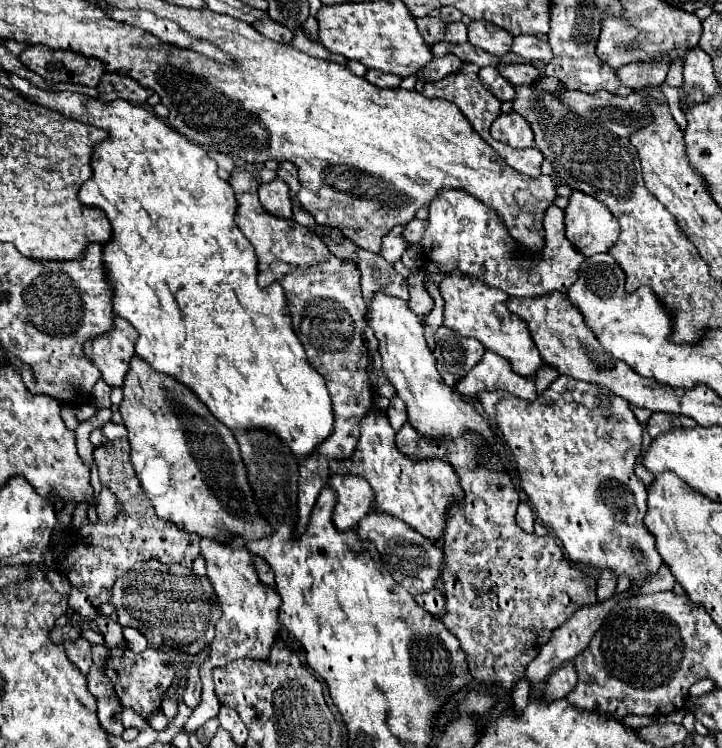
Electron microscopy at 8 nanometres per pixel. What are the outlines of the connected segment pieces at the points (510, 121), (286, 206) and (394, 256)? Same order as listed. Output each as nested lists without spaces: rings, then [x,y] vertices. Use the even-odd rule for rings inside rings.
[[[502,113],[490,127],[490,133],[494,139],[516,147],[516,149],[524,149],[524,147],[534,147],[534,133],[528,125],[528,121],[520,115],[520,113]]]
[[[274,179],[270,183],[260,183],[258,187],[260,203],[262,207],[280,219],[290,219],[292,217],[292,201],[288,195],[288,185],[280,179]]]
[[[402,227],[392,229],[388,235],[382,237],[382,249],[380,249],[380,257],[384,257],[388,263],[396,263],[402,253],[406,251],[406,241],[402,239]]]

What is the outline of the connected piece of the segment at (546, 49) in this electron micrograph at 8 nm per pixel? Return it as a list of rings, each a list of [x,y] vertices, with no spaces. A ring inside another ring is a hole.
[[[518,35],[518,37],[514,37],[512,53],[526,59],[526,61],[542,59],[542,61],[548,63],[552,59],[552,49],[550,49],[548,41],[540,41],[534,35]]]

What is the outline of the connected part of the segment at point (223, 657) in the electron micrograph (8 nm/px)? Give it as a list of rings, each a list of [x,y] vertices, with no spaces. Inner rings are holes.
[[[202,539],[200,541],[202,555],[206,559],[206,575],[216,591],[216,597],[222,607],[222,617],[216,625],[216,637],[210,643],[212,653],[210,657],[200,665],[200,677],[202,677],[202,699],[194,707],[190,719],[184,725],[184,731],[196,731],[200,725],[204,725],[208,719],[218,715],[220,703],[214,695],[212,687],[212,669],[226,665],[236,659],[268,659],[272,643],[280,639],[280,623],[278,623],[278,609],[280,609],[280,595],[274,587],[266,587],[260,583],[256,571],[252,569],[252,553],[244,547],[244,541],[232,539],[230,543],[218,543],[214,539]]]

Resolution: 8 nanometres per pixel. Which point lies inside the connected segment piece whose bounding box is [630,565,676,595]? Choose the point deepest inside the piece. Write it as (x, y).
(663, 580)

